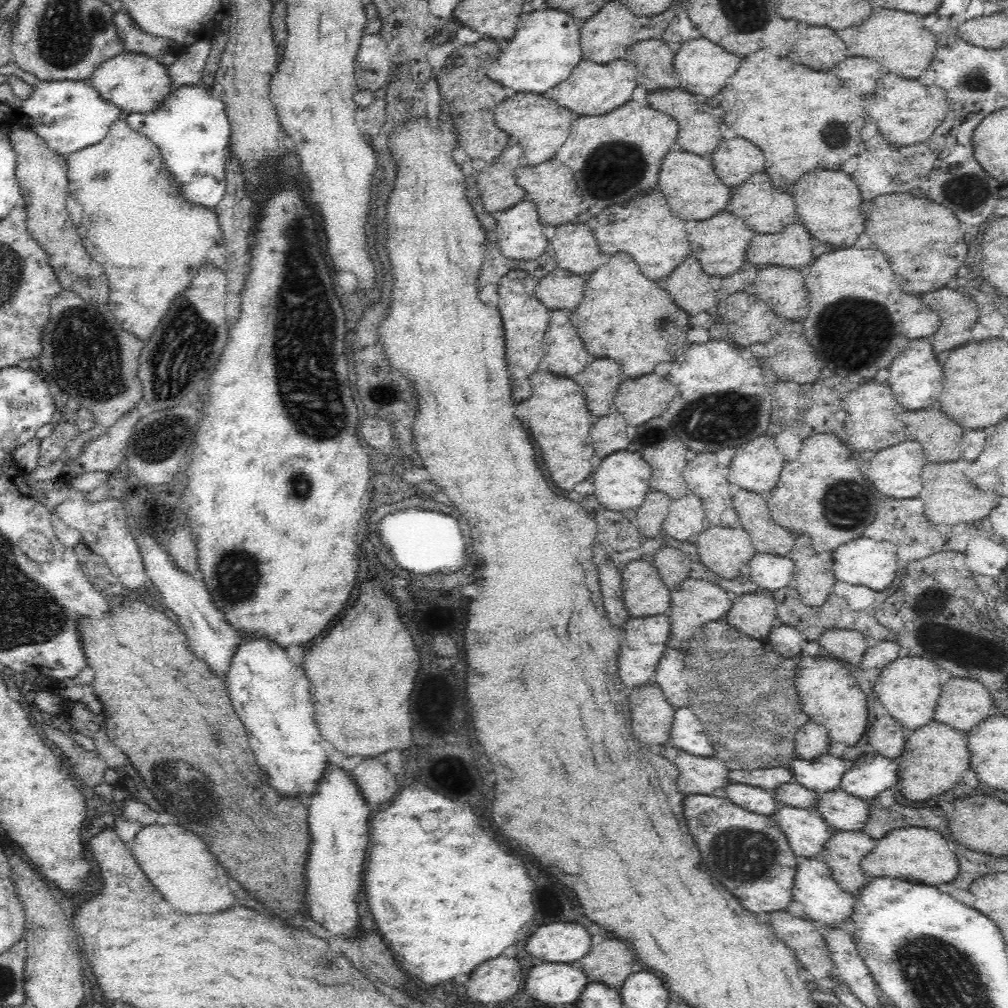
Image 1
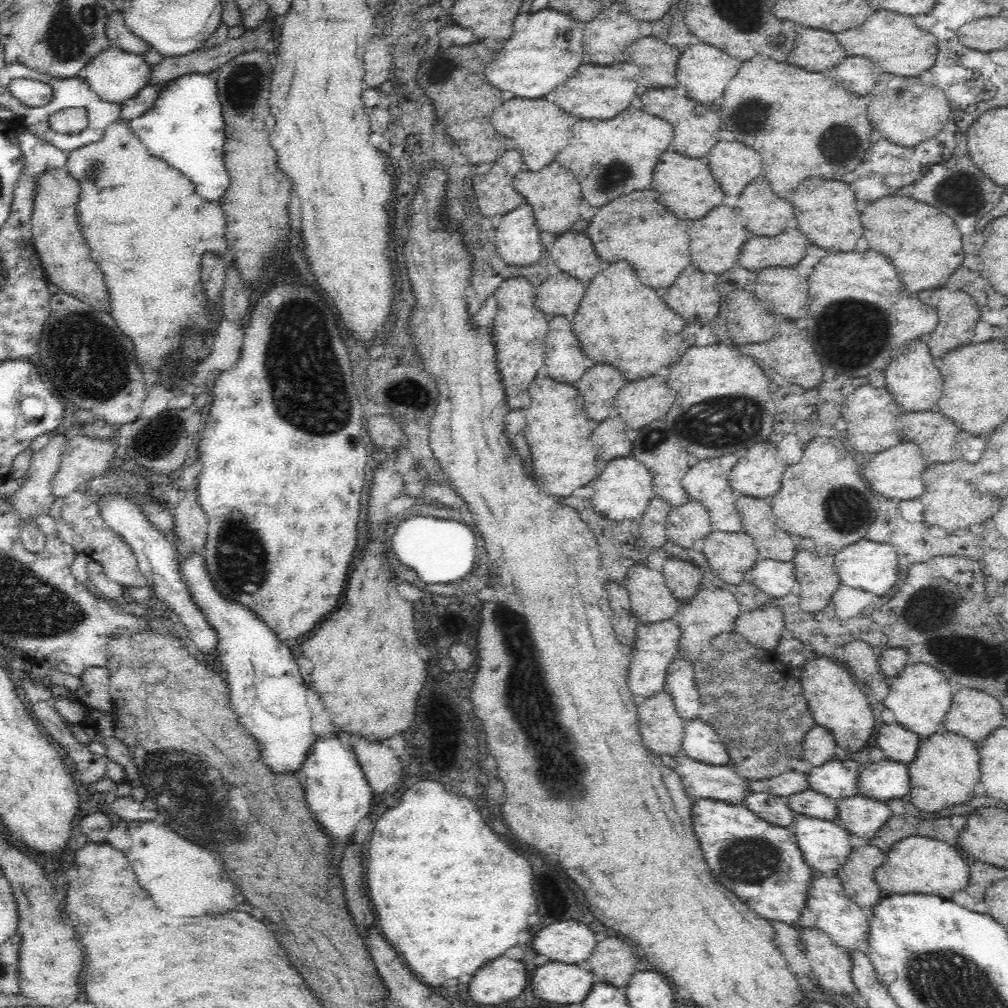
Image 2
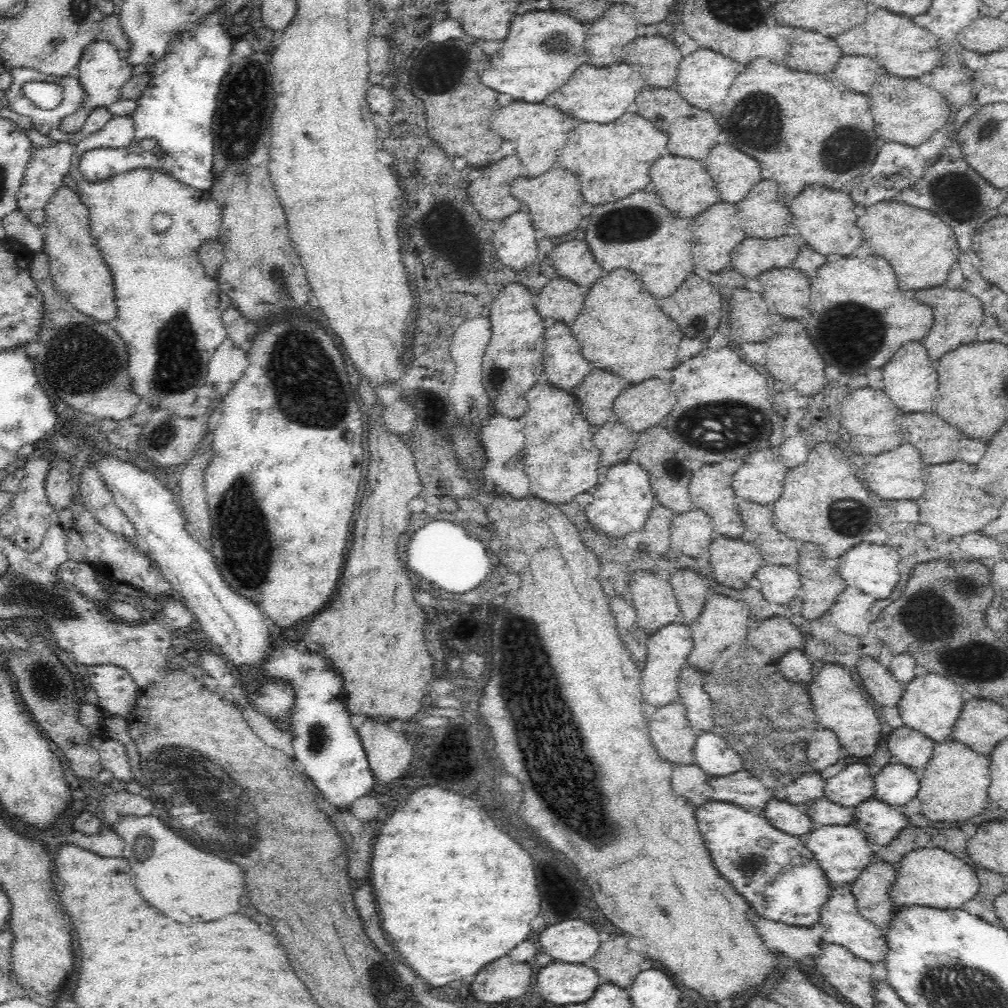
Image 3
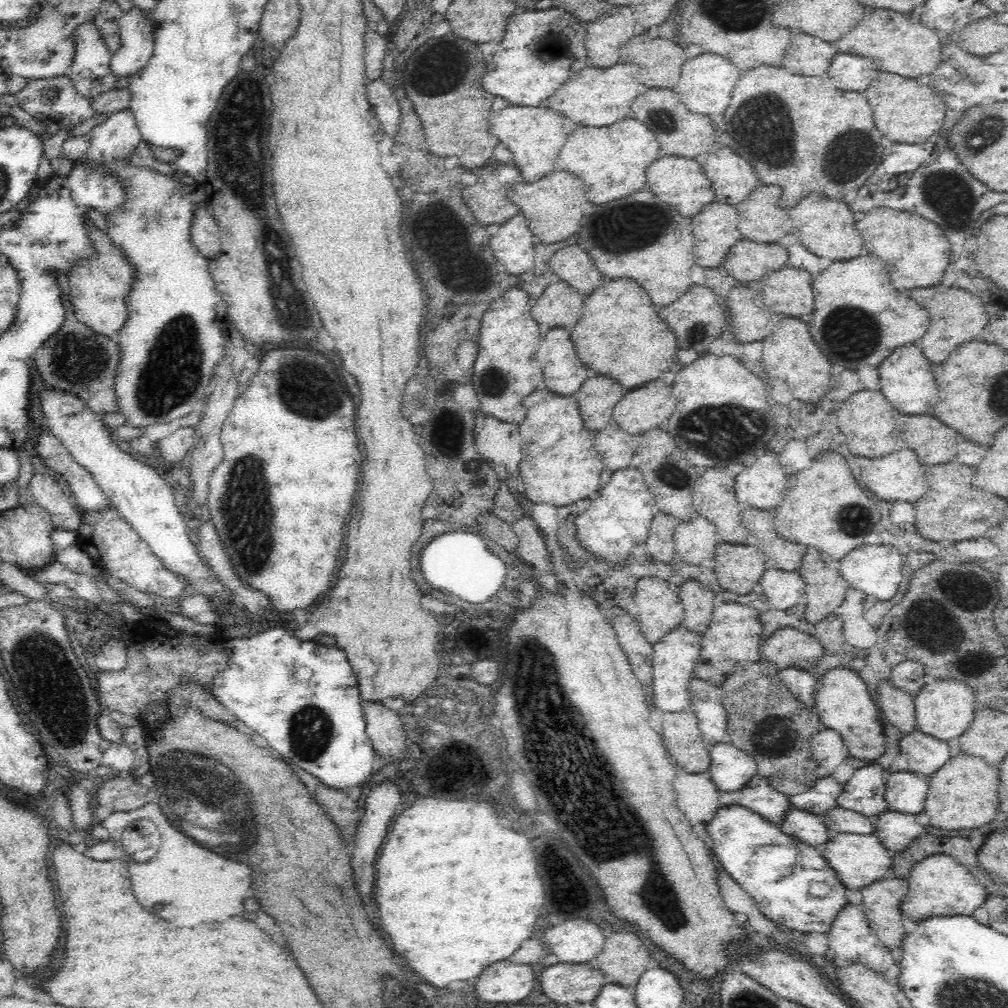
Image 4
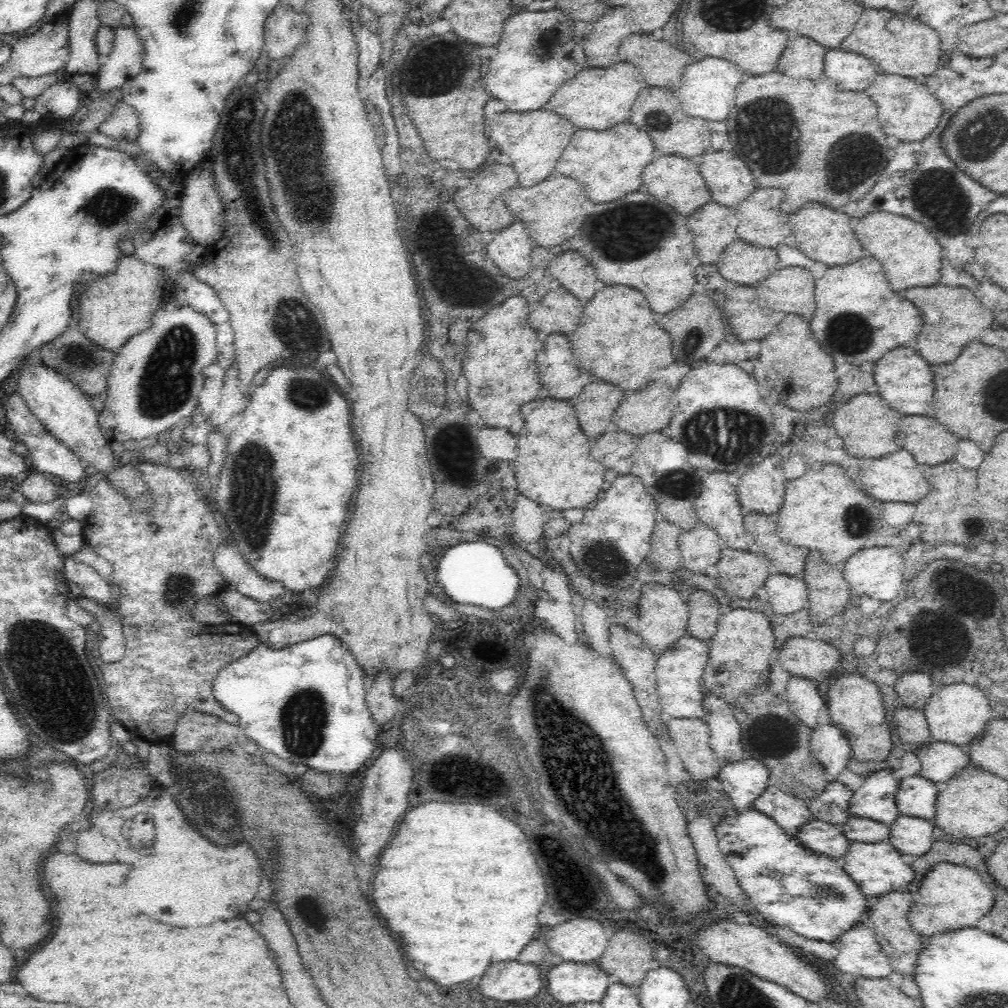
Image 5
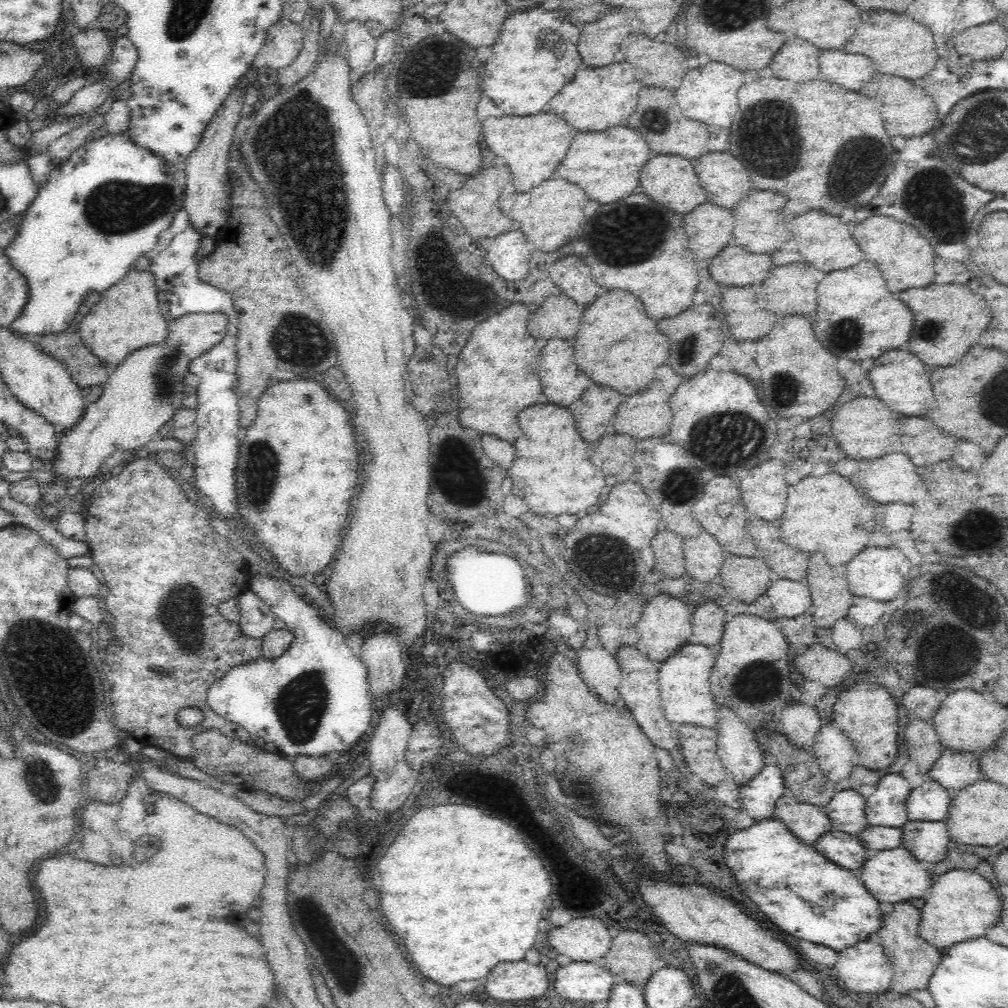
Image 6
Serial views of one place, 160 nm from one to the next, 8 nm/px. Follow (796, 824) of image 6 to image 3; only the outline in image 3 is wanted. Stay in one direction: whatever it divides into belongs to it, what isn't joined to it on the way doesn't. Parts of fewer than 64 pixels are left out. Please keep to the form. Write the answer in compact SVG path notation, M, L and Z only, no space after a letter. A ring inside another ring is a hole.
M745 769L720 778L707 777L707 782L714 789L714 800L732 803L747 812L762 815L768 802L774 799L773 791Z

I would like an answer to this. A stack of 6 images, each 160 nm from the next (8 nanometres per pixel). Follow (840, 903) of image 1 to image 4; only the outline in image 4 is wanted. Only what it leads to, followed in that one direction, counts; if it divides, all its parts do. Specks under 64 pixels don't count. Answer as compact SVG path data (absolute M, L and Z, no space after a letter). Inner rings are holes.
M852 904L846 905L840 911L827 934L827 940L837 963L849 960L851 964L862 964L869 970L882 974L895 964L892 951L878 940L876 933L866 922L865 914Z

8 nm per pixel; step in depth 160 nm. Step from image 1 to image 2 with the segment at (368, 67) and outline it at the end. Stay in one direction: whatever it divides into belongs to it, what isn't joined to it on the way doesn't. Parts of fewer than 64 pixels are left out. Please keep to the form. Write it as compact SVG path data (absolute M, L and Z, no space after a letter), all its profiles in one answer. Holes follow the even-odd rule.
M371 38L364 53L365 75L364 85L368 89L376 89L389 79L391 73L391 53L388 50L388 40Z

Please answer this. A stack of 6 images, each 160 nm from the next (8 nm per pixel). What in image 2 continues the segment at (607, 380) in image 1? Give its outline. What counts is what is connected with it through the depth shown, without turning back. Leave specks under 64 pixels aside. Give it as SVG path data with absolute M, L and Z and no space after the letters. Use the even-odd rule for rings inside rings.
M596 364L578 382L572 384L582 396L583 408L592 420L602 422L613 415L616 392L624 386L624 378L612 366Z

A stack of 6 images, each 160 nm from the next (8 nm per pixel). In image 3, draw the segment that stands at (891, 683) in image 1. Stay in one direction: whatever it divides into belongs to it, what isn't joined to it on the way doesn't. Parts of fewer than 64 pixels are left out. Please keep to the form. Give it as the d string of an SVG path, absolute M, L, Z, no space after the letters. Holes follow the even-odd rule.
M930 673L923 677L914 677L905 687L898 708L905 726L921 732L936 743L951 737L965 703L962 699L962 694L965 693L962 685L954 683L951 678Z

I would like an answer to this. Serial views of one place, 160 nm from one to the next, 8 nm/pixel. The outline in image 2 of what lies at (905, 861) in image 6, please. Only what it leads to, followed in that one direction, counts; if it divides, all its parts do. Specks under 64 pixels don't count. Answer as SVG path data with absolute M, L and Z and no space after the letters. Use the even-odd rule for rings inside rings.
M797 813L795 816L794 824L787 829L796 836L806 864L818 874L835 876L854 850L849 842L850 833L842 824Z

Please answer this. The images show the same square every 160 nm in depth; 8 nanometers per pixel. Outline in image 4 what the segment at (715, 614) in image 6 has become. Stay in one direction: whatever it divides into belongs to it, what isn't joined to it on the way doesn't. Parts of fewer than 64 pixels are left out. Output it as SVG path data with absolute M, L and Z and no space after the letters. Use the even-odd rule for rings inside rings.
M706 578L685 582L677 589L685 608L681 627L702 636L712 620L718 595L708 587Z

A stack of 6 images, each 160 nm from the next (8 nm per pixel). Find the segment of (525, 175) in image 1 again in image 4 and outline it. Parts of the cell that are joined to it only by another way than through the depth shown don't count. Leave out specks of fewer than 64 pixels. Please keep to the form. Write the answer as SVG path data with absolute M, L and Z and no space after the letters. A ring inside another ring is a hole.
M554 171L534 184L523 181L509 184L505 189L506 198L516 204L519 212L526 217L528 228L534 238L544 244L560 242L578 232L583 217L581 208L582 204L586 202L584 186L580 180L578 182L576 180L578 178L574 174L570 174L570 171Z

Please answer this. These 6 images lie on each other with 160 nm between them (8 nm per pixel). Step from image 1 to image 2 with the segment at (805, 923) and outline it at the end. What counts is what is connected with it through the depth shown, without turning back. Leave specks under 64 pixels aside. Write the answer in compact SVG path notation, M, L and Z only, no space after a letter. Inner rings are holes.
M799 928L810 961L811 976L830 995L843 996L848 1001L858 990L852 980L852 959L820 929Z

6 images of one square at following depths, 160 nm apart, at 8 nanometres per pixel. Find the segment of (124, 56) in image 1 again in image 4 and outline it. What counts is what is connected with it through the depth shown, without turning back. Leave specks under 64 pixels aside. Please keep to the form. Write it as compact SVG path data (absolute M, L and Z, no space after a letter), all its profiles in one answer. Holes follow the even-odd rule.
M99 19L82 22L74 28L74 56L66 73L75 89L88 99L114 88L117 78L110 71L111 54L100 36Z

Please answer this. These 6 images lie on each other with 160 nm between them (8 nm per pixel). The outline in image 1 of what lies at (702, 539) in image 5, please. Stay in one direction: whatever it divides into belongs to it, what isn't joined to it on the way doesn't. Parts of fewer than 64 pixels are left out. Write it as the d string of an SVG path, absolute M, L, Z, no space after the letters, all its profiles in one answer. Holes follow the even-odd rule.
M688 492L685 497L670 501L669 513L663 522L665 534L688 542L692 534L701 533L706 527L702 501L694 493Z

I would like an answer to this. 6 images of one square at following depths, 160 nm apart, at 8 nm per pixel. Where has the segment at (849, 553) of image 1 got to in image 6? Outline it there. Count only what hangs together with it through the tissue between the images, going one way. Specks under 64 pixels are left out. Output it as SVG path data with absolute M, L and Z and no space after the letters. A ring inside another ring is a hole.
M866 548L859 552L850 564L847 564L850 590L854 596L868 596L878 602L890 602L898 597L898 592L903 592L904 582L907 581L910 572L910 561L904 556L900 549L888 548Z

